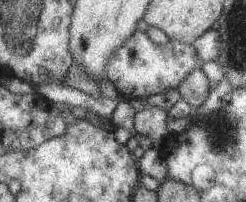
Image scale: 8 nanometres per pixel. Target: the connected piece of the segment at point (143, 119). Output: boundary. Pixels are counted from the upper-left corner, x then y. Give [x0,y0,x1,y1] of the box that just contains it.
[133,105,170,149]

